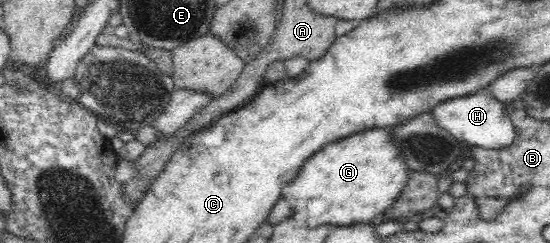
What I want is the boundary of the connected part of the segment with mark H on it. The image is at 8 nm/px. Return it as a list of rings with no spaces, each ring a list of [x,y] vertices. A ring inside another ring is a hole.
[[[486,89],[471,95],[460,96],[434,106],[430,113],[439,127],[445,128],[457,140],[465,140],[473,147],[499,149],[511,146],[516,137],[515,126],[507,112],[509,104],[497,100]]]

